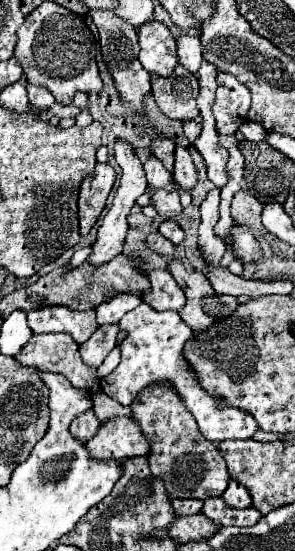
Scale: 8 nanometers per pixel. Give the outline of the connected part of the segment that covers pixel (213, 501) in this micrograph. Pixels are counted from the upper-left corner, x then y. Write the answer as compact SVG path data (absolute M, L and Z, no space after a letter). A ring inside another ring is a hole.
M221 496L207 498L203 502L201 512L207 518L211 518L215 526L253 526L261 518L261 514L255 508L245 508L245 510L229 508Z

